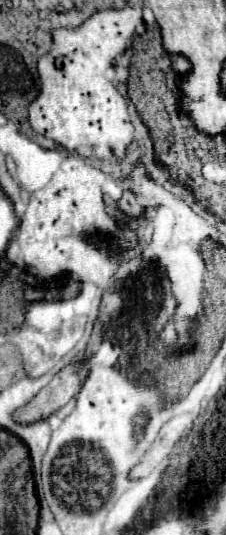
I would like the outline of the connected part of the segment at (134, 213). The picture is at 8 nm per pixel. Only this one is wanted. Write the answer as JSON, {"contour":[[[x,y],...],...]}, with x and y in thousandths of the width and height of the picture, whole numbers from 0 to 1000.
{"contour":[[[558,357],[549,364],[540,364],[540,372],[522,376],[522,387],[540,391],[540,398],[558,402],[558,406],[611,406],[611,402],[628,402],[628,383],[611,379],[611,372],[602,372],[602,364],[593,361],[575,361],[575,357]]]}

